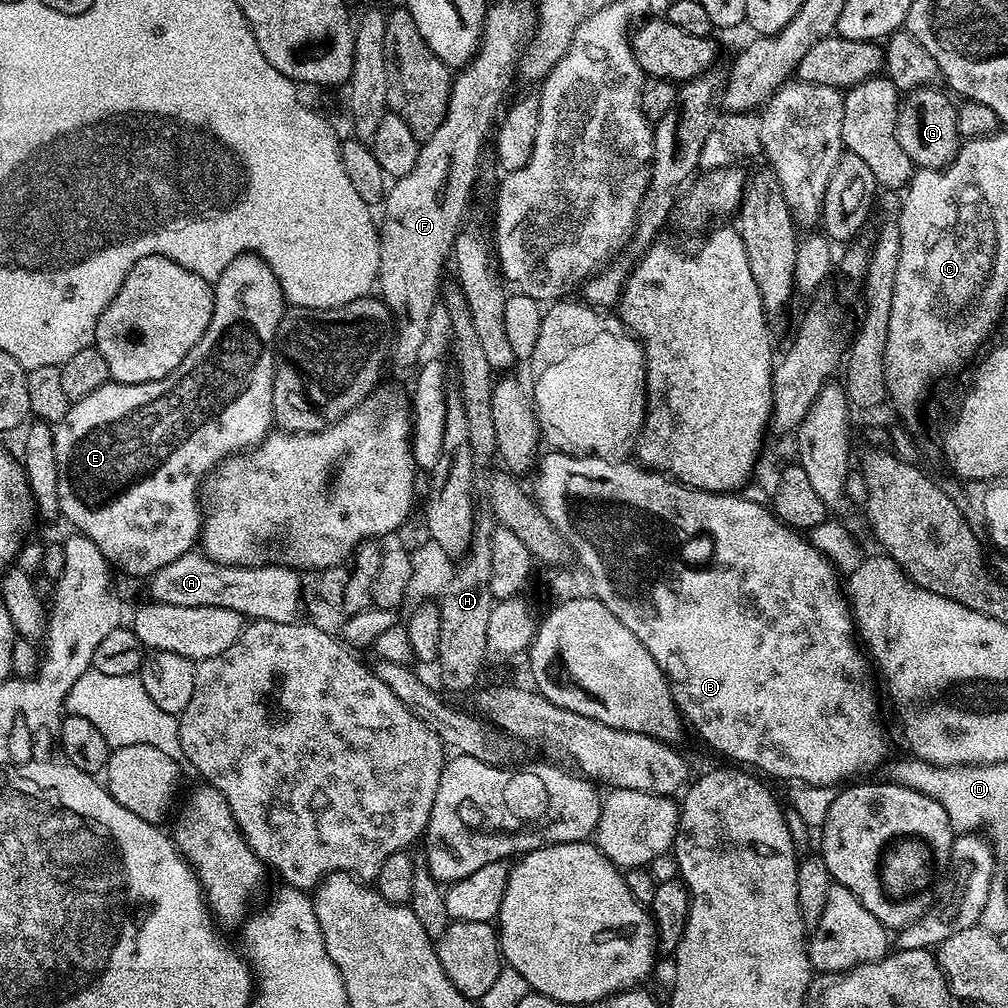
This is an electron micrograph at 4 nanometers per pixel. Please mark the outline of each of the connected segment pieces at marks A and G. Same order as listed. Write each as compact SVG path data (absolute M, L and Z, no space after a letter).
M193 550L182 554L182 558L174 558L174 562L166 562L166 566L152 573L147 581L148 592L152 595L149 597L155 603L168 603L170 606L226 607L236 610L249 621L294 624L301 619L301 573L295 567L280 564L219 564L217 560L204 555L203 551Z
M917 86L900 101L896 127L898 146L906 150L906 154L917 169L944 168L958 154L962 143L958 130L957 105L952 104L953 97L943 87L941 88L940 86Z

